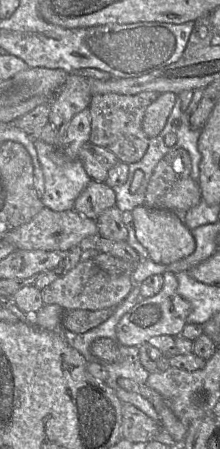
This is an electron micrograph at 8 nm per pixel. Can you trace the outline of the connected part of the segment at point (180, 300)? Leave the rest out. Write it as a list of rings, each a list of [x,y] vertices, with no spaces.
[[[167,271],[162,276],[164,282],[161,290],[156,295],[138,302],[119,320],[116,326],[116,336],[120,344],[139,347],[151,337],[160,335],[176,337],[180,335],[183,327],[187,324],[186,318],[191,311],[191,304],[178,294],[176,275]]]

